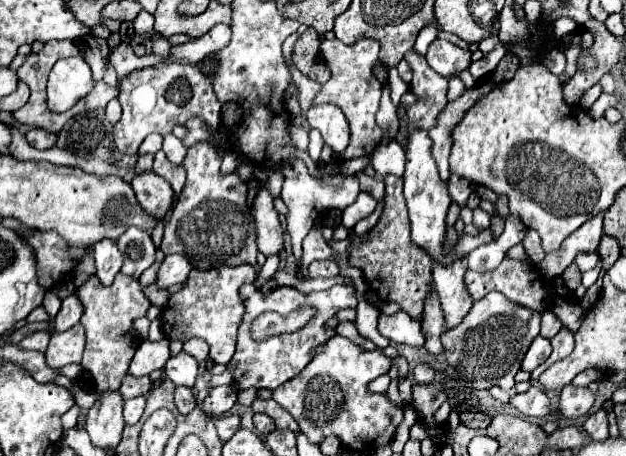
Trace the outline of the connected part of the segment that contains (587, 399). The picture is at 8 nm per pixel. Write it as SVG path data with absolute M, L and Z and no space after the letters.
M565 385L561 391L561 415L581 417L585 415L595 401L595 395L587 387Z

